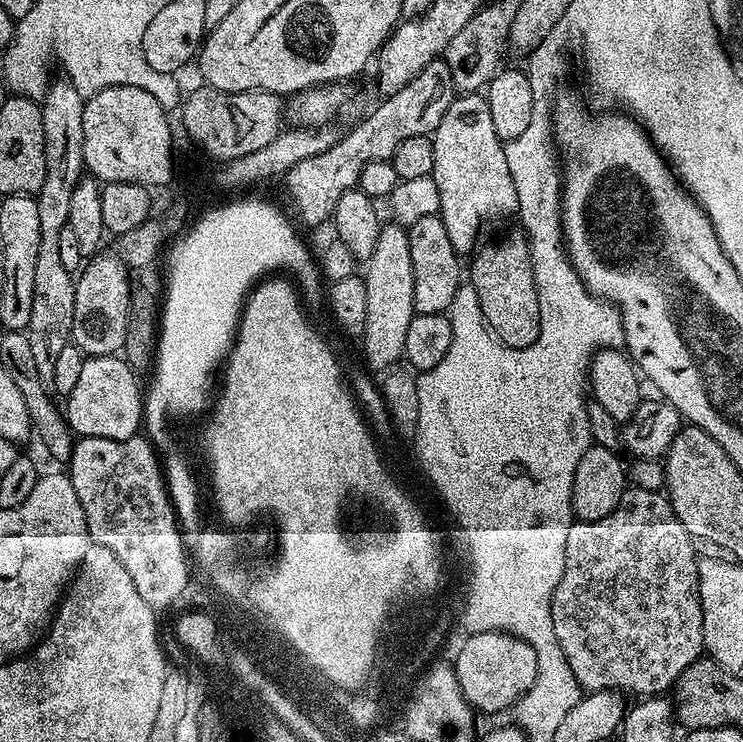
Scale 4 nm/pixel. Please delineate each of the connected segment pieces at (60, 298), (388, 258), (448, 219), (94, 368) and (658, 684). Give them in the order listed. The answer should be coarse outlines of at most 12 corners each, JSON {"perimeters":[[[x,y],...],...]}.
{"perimeters":[[[67,78],[42,97],[38,202],[26,329],[45,386],[72,339],[74,274],[58,238],[85,175],[85,96]],[[388,222],[363,269],[363,359],[388,370],[417,315],[405,225]],[[457,95],[432,136],[440,221],[471,253],[518,208],[487,95]],[[119,355],[87,357],[66,397],[77,437],[137,435],[145,393]],[[663,491],[572,523],[554,590],[585,693],[701,659],[698,555]]]}

